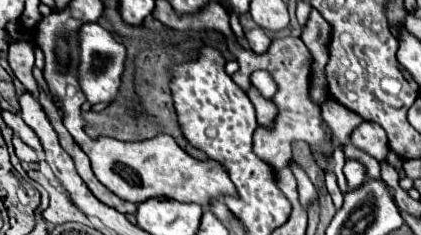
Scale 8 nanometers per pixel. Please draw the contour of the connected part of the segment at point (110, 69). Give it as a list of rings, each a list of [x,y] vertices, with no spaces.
[[[85,24],[79,32],[79,48],[81,48],[81,64],[79,64],[79,82],[81,88],[91,104],[105,102],[111,104],[119,84],[121,84],[121,72],[125,64],[125,46],[117,42],[109,32],[103,32],[99,24]]]

